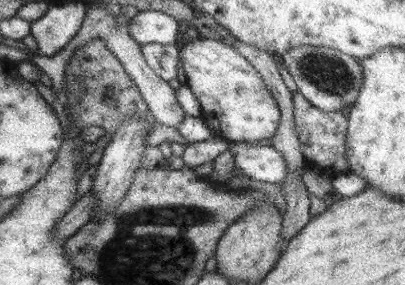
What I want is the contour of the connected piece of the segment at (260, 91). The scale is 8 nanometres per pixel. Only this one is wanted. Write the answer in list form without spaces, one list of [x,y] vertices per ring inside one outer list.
[[[198,38],[180,51],[187,86],[201,105],[203,122],[228,142],[258,143],[273,137],[281,121],[277,101],[267,91],[259,72],[235,49],[220,41]]]

